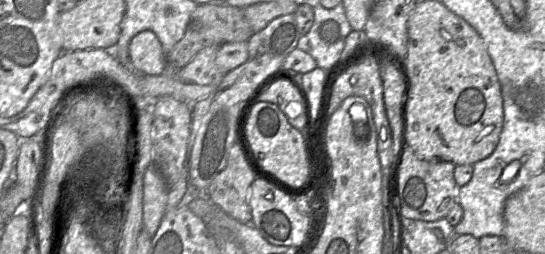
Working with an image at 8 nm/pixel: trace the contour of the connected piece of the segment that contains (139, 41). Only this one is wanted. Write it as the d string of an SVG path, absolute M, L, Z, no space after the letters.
M150 30L137 33L129 43L129 59L144 74L159 75L166 71L166 55L156 35Z

